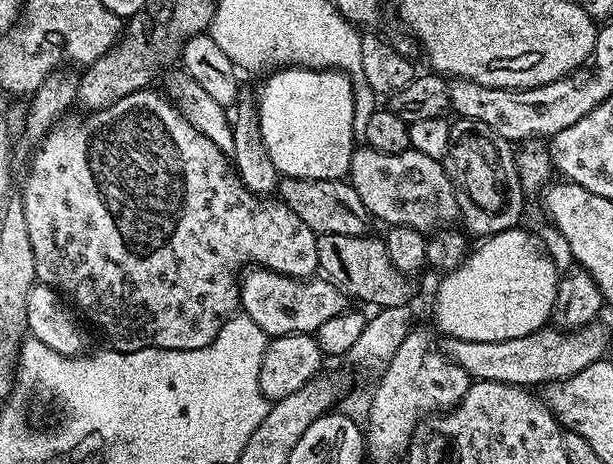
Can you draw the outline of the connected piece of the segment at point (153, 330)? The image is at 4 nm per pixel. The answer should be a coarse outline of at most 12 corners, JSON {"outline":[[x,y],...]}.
{"outline":[[166,94],[59,121],[35,278],[116,351],[201,349],[238,267],[319,271]]}

